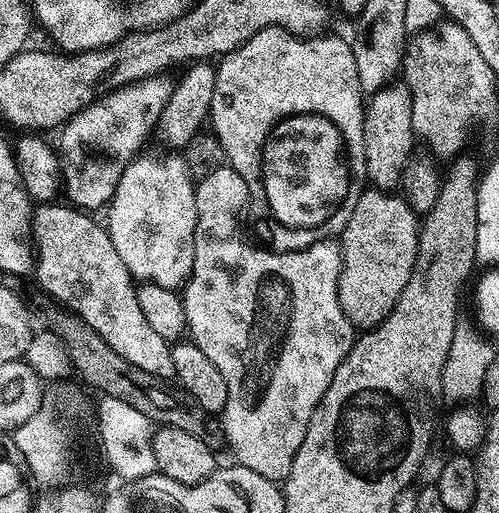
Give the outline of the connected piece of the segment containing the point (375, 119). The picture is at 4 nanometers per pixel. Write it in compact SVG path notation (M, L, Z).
M387 83L369 96L364 106L364 150L368 181L373 186L390 191L401 184L403 169L414 152L412 141L414 134L410 91L403 83Z

